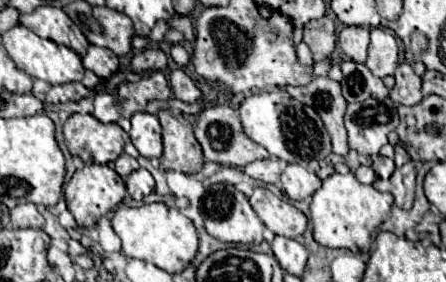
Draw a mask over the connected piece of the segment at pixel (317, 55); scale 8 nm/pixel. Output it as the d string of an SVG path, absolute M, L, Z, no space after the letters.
M329 17L317 19L317 25L307 25L303 31L303 41L313 53L313 61L323 61L335 49L335 23Z

